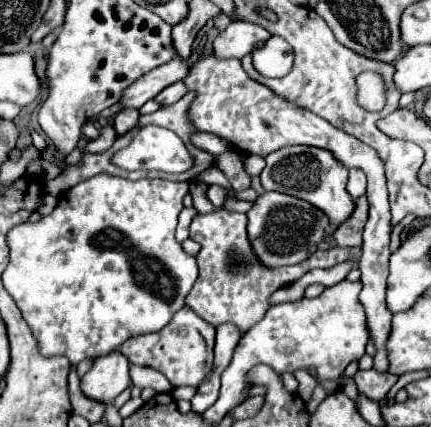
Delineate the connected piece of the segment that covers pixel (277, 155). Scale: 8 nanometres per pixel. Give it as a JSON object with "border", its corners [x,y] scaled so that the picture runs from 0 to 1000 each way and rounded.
{"border":[[[671,340],[624,358],[615,377],[619,391],[606,400],[606,433],[615,447],[652,447],[708,466],[712,475],[749,489],[749,499],[759,499],[759,508],[768,508],[768,522],[777,527],[791,527],[814,504],[824,480],[800,443],[810,396],[796,382],[787,382],[759,349]]]}

